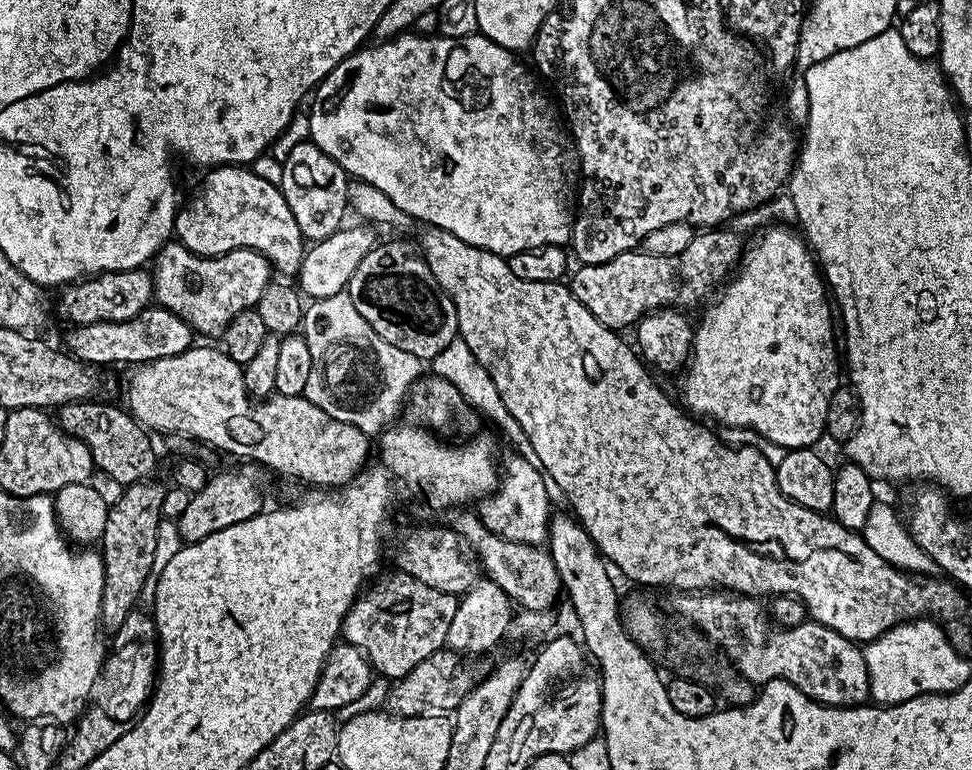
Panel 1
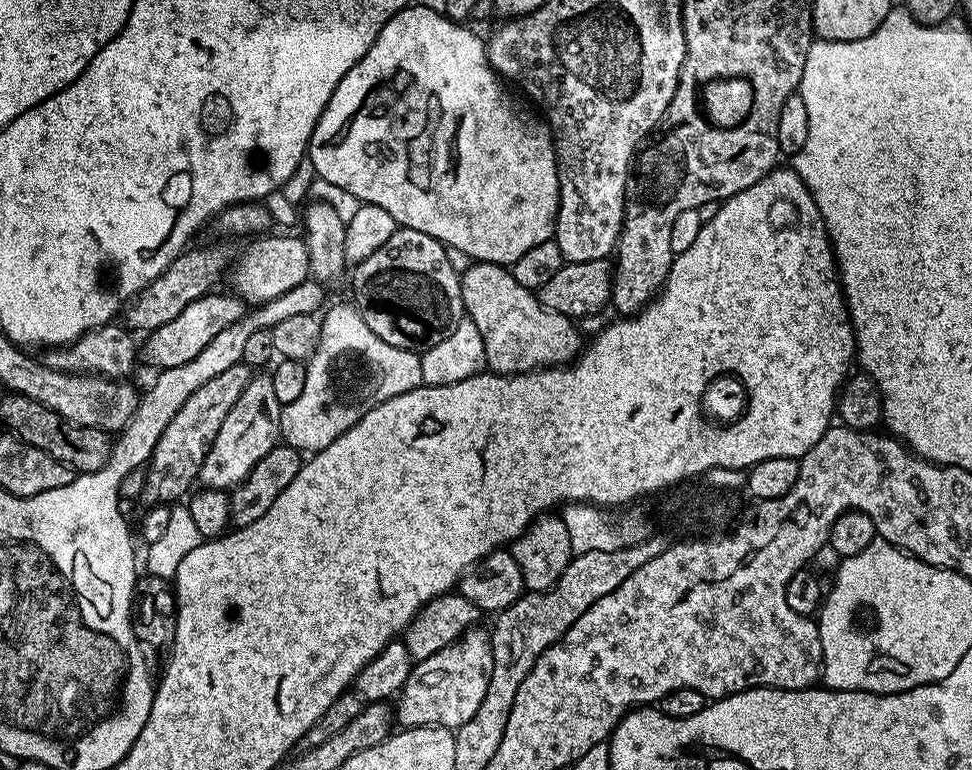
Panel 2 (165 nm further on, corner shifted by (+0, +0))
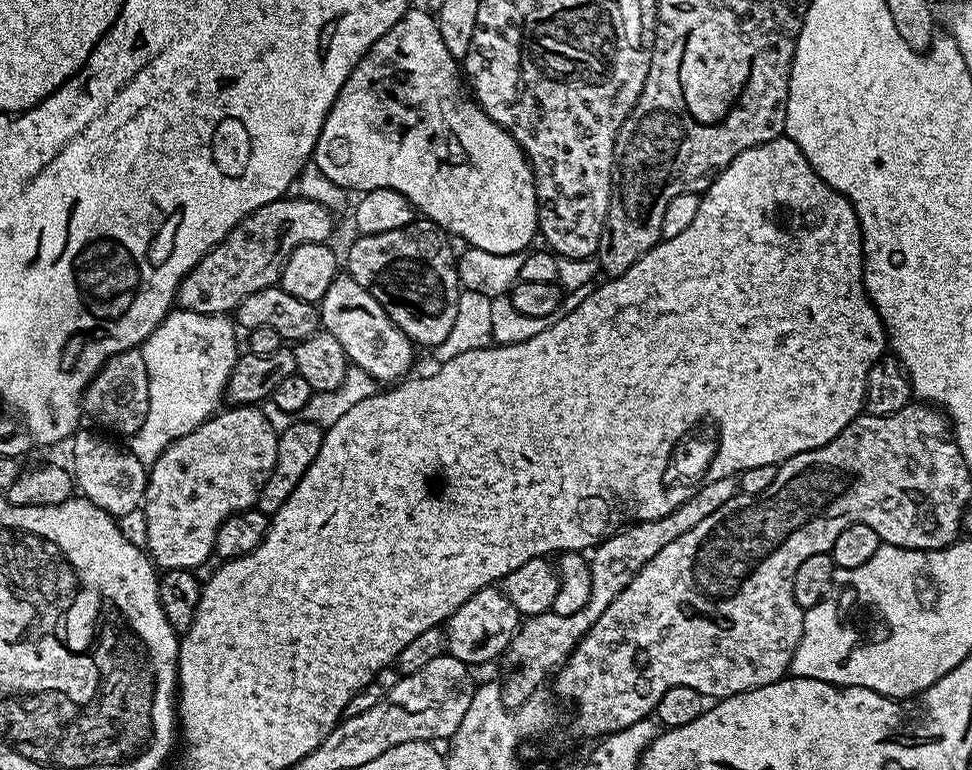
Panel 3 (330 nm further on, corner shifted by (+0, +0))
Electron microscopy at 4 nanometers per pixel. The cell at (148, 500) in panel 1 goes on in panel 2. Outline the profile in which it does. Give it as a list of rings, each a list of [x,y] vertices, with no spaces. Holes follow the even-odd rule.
[[[243,362],[230,366],[225,373],[215,375],[209,382],[203,383],[183,403],[182,409],[174,414],[174,418],[163,430],[158,444],[152,451],[145,471],[142,496],[144,500],[149,500],[149,505],[176,502],[181,499],[180,495],[183,497],[189,493],[199,479],[202,463],[205,462],[207,454],[213,448],[222,423],[238,402],[242,390],[252,380],[253,375],[253,369]]]

